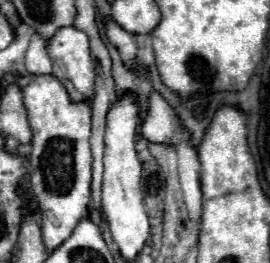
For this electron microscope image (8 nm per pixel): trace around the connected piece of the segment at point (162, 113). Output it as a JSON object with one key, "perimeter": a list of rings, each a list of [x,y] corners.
{"perimeter":[[[154,92],[150,96],[148,118],[142,122],[142,136],[150,142],[170,142],[170,144],[188,140],[188,134],[172,124],[172,112],[174,108],[158,92]]]}

